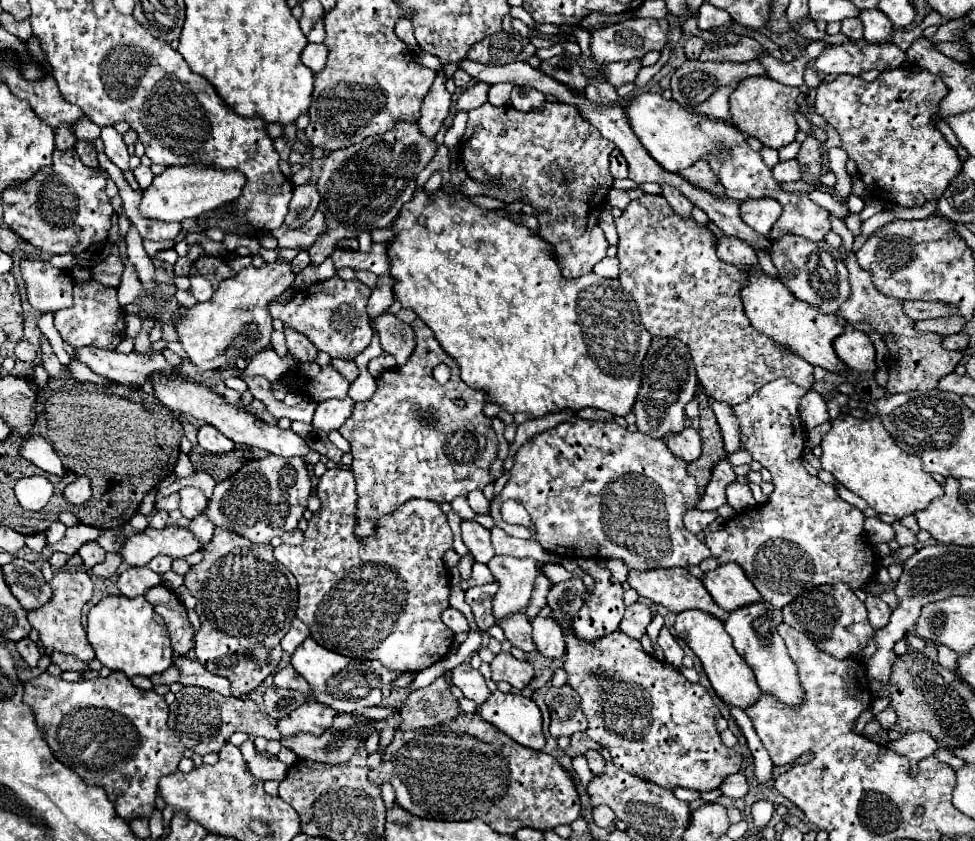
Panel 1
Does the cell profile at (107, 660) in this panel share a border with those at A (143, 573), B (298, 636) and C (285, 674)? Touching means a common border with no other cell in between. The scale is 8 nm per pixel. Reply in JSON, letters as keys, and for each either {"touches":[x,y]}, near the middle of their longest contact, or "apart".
{"A":{"touches":[131,597]},"B":"apart","C":"apart"}

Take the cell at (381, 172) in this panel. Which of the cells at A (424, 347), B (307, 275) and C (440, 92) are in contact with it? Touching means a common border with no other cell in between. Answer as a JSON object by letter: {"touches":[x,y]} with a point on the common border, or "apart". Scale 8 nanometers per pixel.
{"A":"apart","B":{"touches":[319,264]},"C":{"touches":[420,133]}}

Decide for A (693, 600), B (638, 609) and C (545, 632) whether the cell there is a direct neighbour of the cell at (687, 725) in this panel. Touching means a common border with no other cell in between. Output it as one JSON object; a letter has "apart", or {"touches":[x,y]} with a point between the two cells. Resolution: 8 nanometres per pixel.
{"A":"apart","B":{"touches":[628,635]},"C":{"touches":[563,637]}}

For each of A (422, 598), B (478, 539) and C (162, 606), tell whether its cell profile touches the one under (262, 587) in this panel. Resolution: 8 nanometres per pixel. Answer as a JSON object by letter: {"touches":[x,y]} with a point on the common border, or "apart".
{"A":{"touches":[292,575]},"B":"apart","C":{"touches":[194,642]}}

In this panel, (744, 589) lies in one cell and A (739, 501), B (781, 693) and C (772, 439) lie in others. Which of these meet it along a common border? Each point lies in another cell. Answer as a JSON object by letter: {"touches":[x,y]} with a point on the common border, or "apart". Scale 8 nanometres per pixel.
{"A":"apart","B":{"touches":[745,605]},"C":{"touches":[745,576]}}

